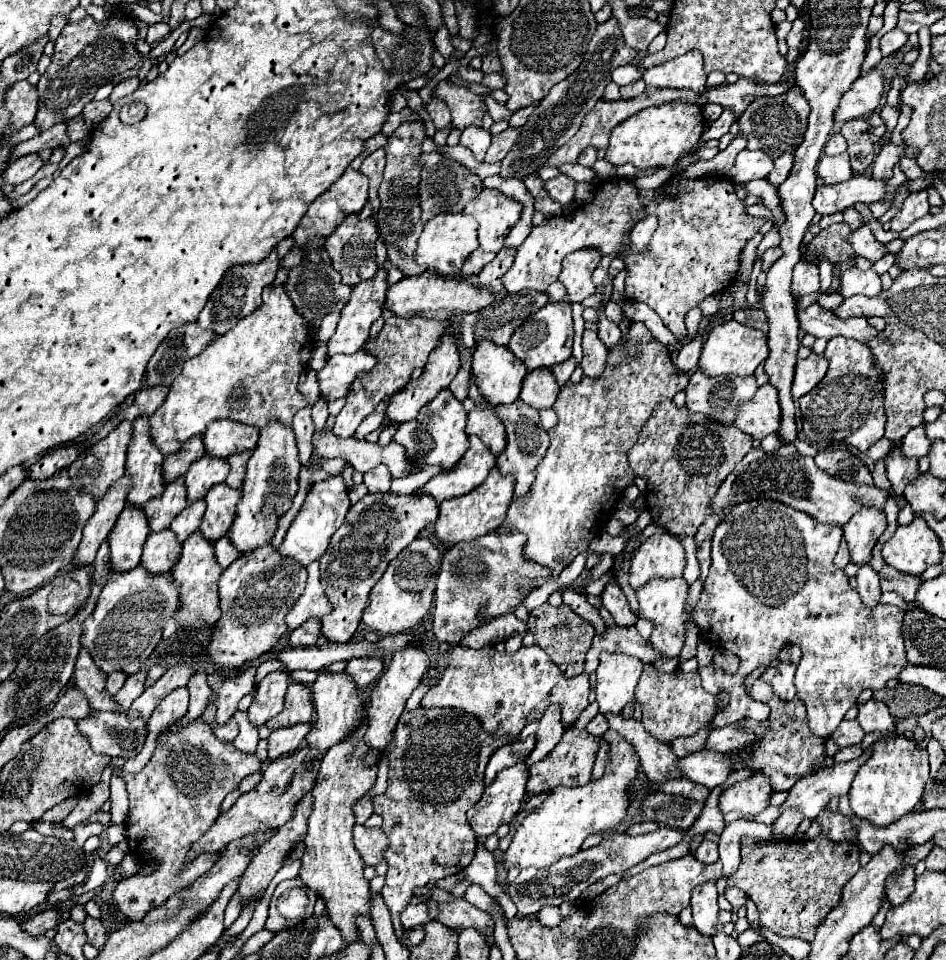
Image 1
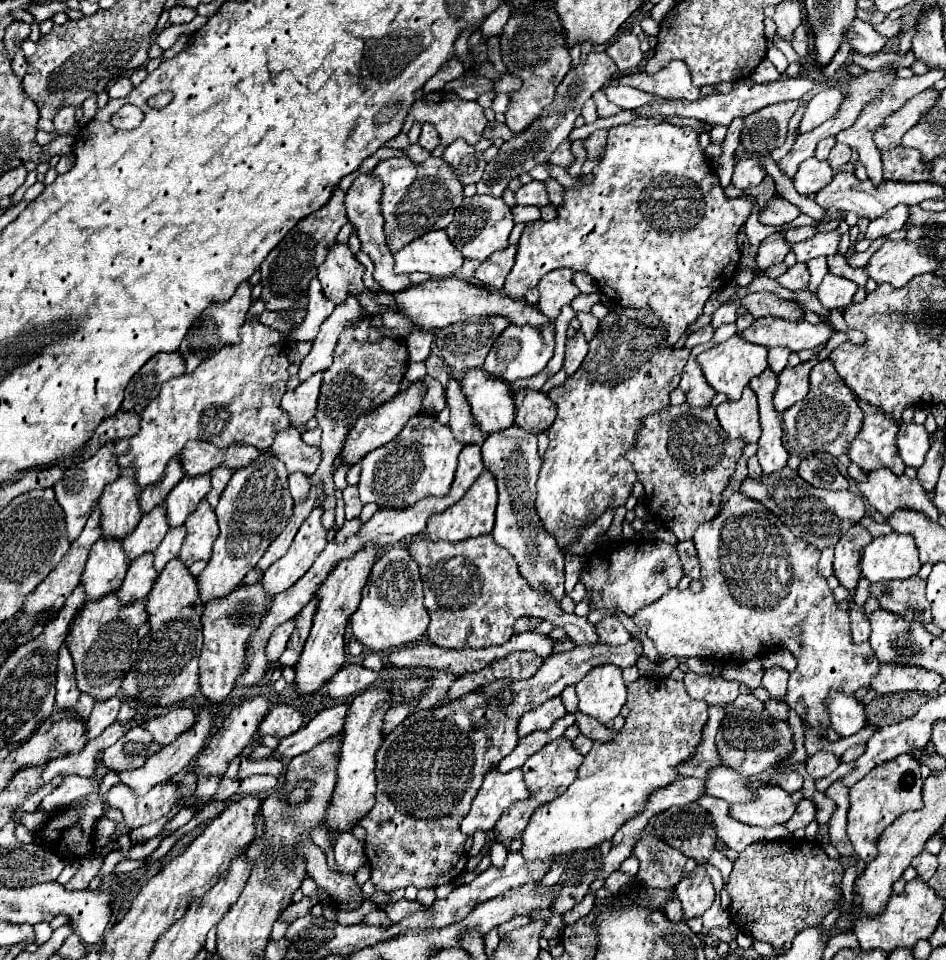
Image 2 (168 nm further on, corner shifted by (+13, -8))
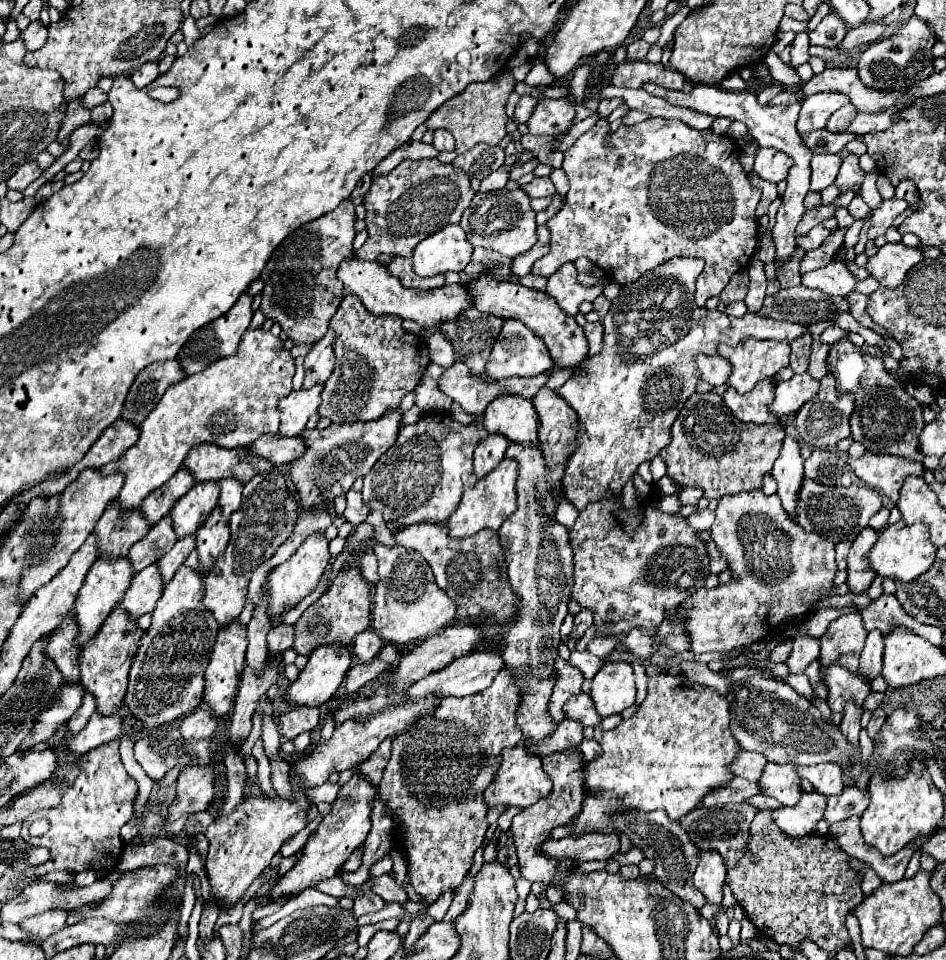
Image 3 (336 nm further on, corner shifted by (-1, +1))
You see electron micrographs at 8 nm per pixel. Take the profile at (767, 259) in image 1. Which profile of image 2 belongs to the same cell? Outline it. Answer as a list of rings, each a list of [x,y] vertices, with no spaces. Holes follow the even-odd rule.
[[[772,233],[768,235],[762,243],[760,243],[760,251],[758,251],[758,267],[764,271],[770,265],[782,263],[782,259],[790,253],[790,245],[784,239],[784,235],[780,233]]]

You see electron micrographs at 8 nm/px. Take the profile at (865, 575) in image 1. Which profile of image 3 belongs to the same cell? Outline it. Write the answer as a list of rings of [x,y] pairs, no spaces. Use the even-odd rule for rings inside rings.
[[[878,630],[868,632],[866,646],[860,656],[862,664],[862,676],[868,680],[874,680],[882,672],[882,652],[884,652],[884,634]]]

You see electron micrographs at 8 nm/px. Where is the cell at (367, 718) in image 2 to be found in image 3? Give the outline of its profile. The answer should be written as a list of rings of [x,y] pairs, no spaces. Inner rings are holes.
[[[364,774],[352,776],[342,786],[338,798],[332,802],[334,804],[332,812],[328,816],[324,816],[324,820],[320,822],[316,832],[308,838],[308,842],[304,846],[304,854],[300,856],[296,866],[276,882],[270,896],[280,898],[284,894],[302,892],[306,888],[316,886],[320,880],[336,876],[340,872],[344,860],[350,856],[350,852],[354,852],[358,846],[362,846],[362,842],[366,840],[366,836],[370,832],[370,826],[372,826],[370,810],[372,810],[376,794],[378,794],[378,788]]]

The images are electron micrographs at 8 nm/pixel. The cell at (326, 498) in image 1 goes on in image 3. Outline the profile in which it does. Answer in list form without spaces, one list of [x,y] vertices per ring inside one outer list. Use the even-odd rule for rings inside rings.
[[[324,530],[320,532],[314,532],[312,536],[308,536],[302,546],[288,558],[288,562],[276,566],[270,576],[268,576],[268,588],[270,588],[270,616],[274,614],[280,614],[284,610],[286,604],[294,606],[298,604],[304,596],[308,596],[316,586],[318,586],[318,580],[322,578],[322,572],[324,568],[328,566],[330,562],[330,550],[328,550],[328,540],[326,540],[326,534]]]

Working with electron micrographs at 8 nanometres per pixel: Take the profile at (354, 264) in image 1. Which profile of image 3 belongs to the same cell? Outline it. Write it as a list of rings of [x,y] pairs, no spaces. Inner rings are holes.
[[[354,256],[352,260],[344,260],[338,266],[338,278],[344,284],[346,294],[354,294],[362,300],[362,304],[374,312],[374,314],[394,314],[400,318],[410,318],[416,320],[420,326],[434,326],[446,320],[454,320],[460,312],[472,306],[472,298],[464,290],[462,284],[452,284],[452,286],[442,286],[434,290],[416,290],[416,288],[404,288],[402,282],[386,270],[386,266],[378,262],[366,262]]]

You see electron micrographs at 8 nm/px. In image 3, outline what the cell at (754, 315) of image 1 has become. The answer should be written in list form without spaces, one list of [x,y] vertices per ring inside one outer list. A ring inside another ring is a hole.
[[[756,256],[752,258],[748,266],[748,276],[750,276],[750,290],[744,298],[748,312],[758,312],[762,308],[762,300],[766,296],[766,274],[764,274],[764,262],[758,260]]]

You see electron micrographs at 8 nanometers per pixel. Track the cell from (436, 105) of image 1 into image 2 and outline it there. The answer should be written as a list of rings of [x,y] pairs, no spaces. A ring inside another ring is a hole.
[[[424,123],[422,125],[422,135],[420,135],[420,141],[418,141],[426,151],[432,151],[434,147],[438,147],[440,145],[440,137],[438,137],[438,133],[436,133],[436,129],[432,127],[432,125],[428,125],[428,123]]]

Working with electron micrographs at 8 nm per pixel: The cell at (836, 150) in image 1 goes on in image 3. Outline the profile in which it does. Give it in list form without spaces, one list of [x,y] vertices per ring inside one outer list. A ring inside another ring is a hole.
[[[848,104],[848,106],[842,106],[834,116],[830,116],[828,120],[828,130],[830,132],[842,132],[844,128],[848,128],[850,120],[854,120],[854,116],[858,114],[858,110],[854,108],[854,104]]]

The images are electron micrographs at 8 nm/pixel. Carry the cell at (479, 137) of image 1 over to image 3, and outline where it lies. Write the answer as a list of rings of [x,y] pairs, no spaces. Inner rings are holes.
[[[476,144],[474,148],[458,154],[452,162],[456,168],[462,168],[470,178],[484,180],[490,172],[498,170],[504,164],[504,148]]]

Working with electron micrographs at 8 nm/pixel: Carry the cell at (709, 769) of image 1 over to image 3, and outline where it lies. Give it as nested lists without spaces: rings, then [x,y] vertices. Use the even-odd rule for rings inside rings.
[[[768,762],[758,780],[760,794],[776,798],[784,806],[794,806],[800,796],[800,776],[794,770],[794,764],[774,764]]]

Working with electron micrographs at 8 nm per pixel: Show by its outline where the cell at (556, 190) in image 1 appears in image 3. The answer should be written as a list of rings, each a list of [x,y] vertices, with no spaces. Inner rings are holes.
[[[548,176],[534,178],[530,184],[524,184],[522,188],[530,198],[542,198],[542,196],[554,196],[556,194],[556,188]]]

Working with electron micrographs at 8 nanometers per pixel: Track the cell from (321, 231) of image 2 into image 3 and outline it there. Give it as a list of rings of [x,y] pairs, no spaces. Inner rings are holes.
[[[344,200],[332,212],[294,230],[272,252],[268,264],[264,266],[260,276],[264,280],[260,308],[266,318],[280,322],[282,330],[294,340],[294,344],[318,342],[326,334],[328,320],[334,316],[344,298],[342,282],[336,278],[336,270],[342,260],[354,254],[354,224],[354,204],[352,200]]]

